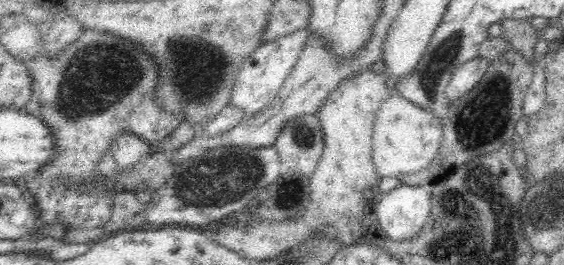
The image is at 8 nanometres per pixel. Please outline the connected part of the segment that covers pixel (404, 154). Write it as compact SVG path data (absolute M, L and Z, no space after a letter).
M390 96L383 100L382 110L378 110L372 130L372 161L379 179L383 177L404 177L407 173L426 168L436 156L443 139L440 119L418 105L400 96Z

